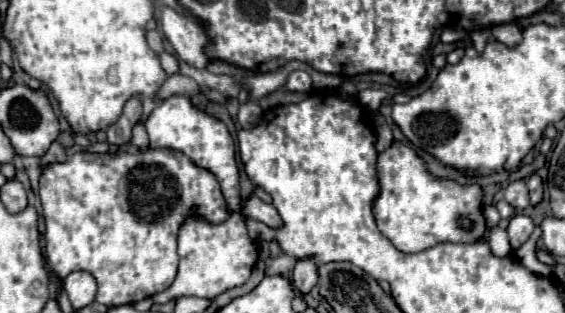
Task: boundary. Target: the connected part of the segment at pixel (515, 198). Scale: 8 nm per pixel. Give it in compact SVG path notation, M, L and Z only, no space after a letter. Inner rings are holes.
M520 179L520 181L512 181L508 187L506 187L506 193L504 193L504 199L516 209L516 211L522 211L530 205L530 197L528 197L528 187L526 183Z

